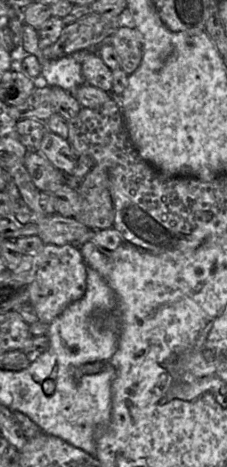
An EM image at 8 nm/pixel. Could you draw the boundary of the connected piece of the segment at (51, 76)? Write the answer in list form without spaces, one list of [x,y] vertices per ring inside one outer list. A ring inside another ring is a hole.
[[[76,52],[56,60],[40,57],[41,73],[36,79],[36,85],[42,82],[48,86],[58,86],[69,93],[73,93],[85,83],[82,73],[82,55],[85,52]]]

